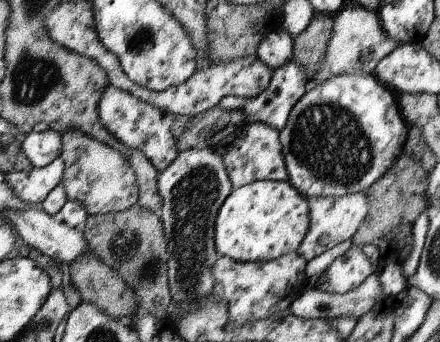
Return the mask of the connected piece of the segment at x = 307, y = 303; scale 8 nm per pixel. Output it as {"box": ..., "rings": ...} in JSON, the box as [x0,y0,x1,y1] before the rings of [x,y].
{"box":[289,274,386,320],"rings":[[[371,274],[363,284],[345,294],[326,293],[316,287],[305,289],[289,308],[289,312],[305,319],[325,319],[350,316],[359,320],[374,304],[386,298],[377,274]]]}

